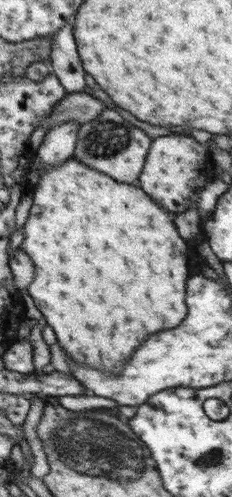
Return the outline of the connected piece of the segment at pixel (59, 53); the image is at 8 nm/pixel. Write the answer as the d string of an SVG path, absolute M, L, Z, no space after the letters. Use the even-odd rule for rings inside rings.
M74 17L52 38L51 74L59 79L67 93L84 92L85 70L78 55L73 34Z

